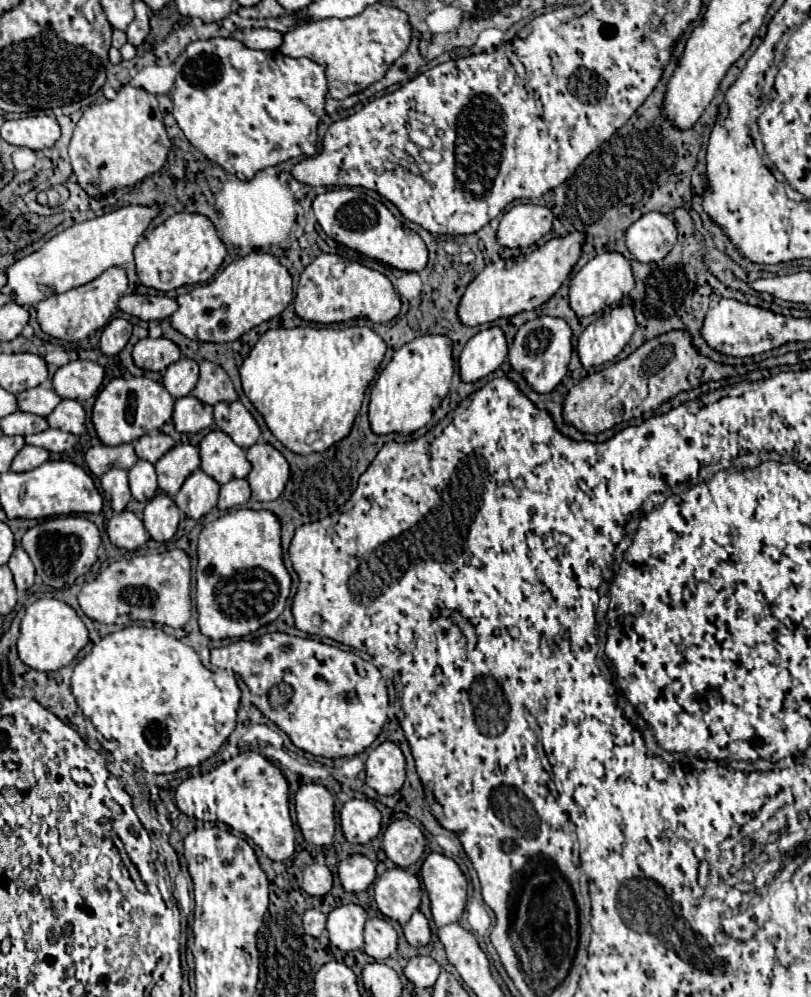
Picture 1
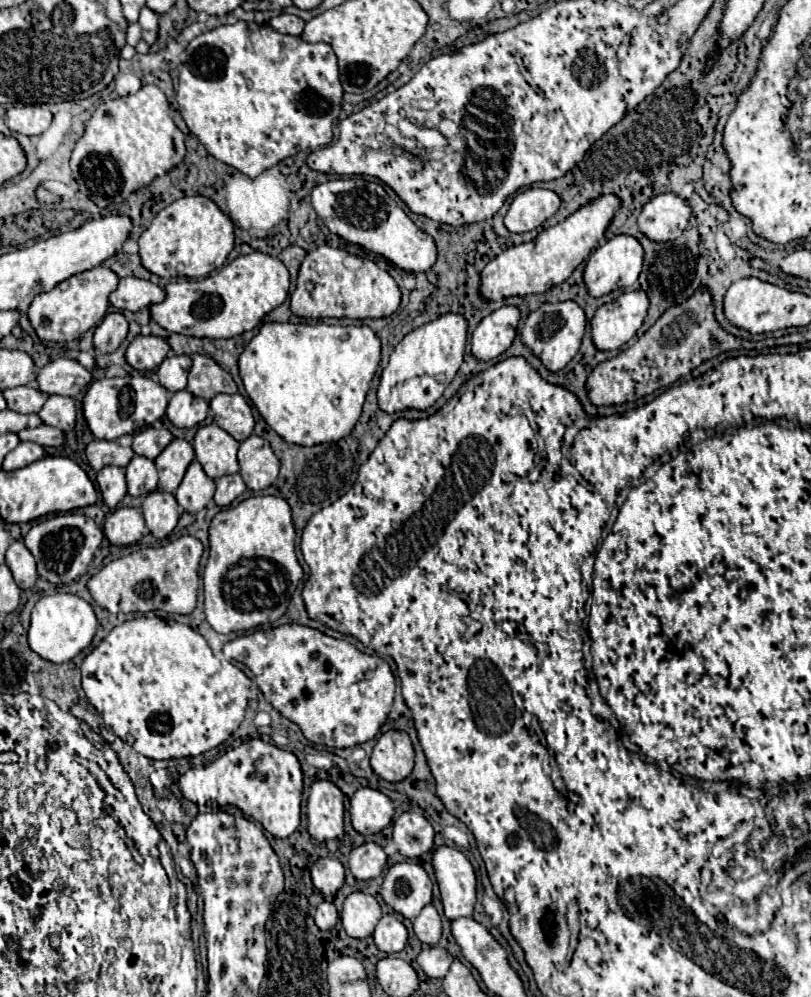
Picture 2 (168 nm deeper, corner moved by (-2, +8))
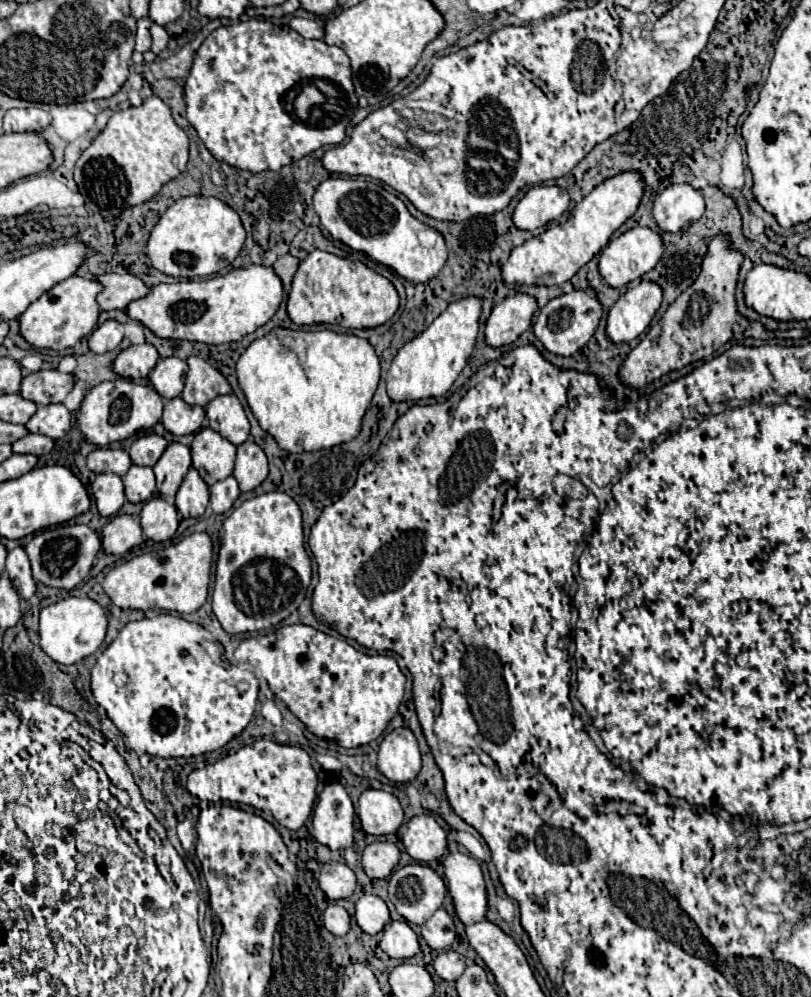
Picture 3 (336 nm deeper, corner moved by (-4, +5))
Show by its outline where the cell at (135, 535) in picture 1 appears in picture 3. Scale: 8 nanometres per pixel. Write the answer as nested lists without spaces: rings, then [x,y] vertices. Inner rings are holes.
[[[114,516],[102,530],[102,550],[106,554],[126,554],[128,550],[142,544],[142,528],[140,524],[128,516]]]

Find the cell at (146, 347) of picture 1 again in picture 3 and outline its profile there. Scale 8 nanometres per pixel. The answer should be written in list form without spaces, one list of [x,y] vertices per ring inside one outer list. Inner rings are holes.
[[[152,344],[130,346],[116,356],[116,360],[112,362],[112,370],[122,378],[140,380],[148,376],[148,372],[156,366],[158,358],[158,350]]]

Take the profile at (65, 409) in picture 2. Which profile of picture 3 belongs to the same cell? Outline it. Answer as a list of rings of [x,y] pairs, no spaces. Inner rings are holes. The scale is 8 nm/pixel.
[[[62,404],[38,406],[36,414],[26,422],[26,430],[34,434],[44,434],[48,438],[62,438],[70,430],[72,414]]]

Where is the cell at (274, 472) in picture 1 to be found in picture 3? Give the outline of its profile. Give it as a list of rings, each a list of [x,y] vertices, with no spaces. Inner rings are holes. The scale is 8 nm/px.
[[[246,440],[236,448],[232,476],[238,480],[242,492],[250,492],[266,480],[268,460],[262,448],[254,440]]]

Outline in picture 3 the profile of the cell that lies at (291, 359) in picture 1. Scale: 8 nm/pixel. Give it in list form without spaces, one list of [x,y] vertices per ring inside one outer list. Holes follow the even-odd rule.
[[[276,328],[268,336],[254,340],[246,348],[246,352],[236,362],[236,376],[260,428],[266,430],[282,450],[296,454],[296,452],[314,452],[332,448],[336,444],[350,442],[352,438],[358,436],[364,412],[370,406],[370,400],[380,380],[380,360],[370,342],[358,336],[336,334],[332,330],[294,332]],[[296,338],[302,338],[308,344],[304,366],[298,364],[296,354],[292,352],[292,344]]]

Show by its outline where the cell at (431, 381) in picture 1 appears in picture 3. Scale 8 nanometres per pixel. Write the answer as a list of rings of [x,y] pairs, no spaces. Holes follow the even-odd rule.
[[[466,296],[462,300],[450,302],[448,308],[422,334],[398,350],[388,370],[388,396],[394,402],[444,396],[466,366],[466,360],[476,346],[480,314],[482,302],[478,296]]]

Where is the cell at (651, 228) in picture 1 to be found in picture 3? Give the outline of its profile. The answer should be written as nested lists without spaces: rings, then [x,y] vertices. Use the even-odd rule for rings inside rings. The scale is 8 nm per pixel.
[[[670,184],[654,200],[654,220],[664,232],[688,230],[704,214],[704,196],[690,184]]]

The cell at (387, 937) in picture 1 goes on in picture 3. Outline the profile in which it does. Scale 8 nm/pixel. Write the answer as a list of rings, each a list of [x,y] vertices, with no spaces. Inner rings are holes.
[[[390,922],[384,928],[384,936],[382,936],[380,948],[390,958],[400,958],[400,960],[412,958],[412,956],[416,956],[420,952],[418,936],[406,922]]]

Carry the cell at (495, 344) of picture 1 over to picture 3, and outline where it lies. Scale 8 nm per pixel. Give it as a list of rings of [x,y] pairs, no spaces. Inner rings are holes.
[[[516,292],[506,296],[498,306],[494,306],[486,322],[486,342],[490,346],[512,344],[524,330],[530,328],[536,308],[538,302],[530,294]]]

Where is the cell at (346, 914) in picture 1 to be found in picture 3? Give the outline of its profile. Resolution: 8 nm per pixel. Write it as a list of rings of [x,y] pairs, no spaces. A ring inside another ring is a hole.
[[[364,894],[356,902],[356,922],[366,934],[378,934],[390,920],[390,910],[380,896]]]

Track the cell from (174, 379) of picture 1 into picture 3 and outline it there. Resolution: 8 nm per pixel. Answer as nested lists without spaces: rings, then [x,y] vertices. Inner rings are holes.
[[[176,356],[170,358],[162,358],[156,362],[154,370],[150,372],[150,382],[154,386],[154,390],[170,400],[180,396],[182,388],[184,388],[184,376],[188,372],[188,364]]]

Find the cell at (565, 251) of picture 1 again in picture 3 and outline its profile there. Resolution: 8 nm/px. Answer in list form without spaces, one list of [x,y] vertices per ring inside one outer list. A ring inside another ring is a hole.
[[[626,170],[618,172],[606,182],[598,184],[568,216],[566,222],[548,226],[542,234],[514,248],[508,262],[502,268],[502,278],[506,284],[564,284],[568,282],[584,264],[588,264],[608,242],[610,236],[636,212],[644,194],[644,180],[640,172]]]

